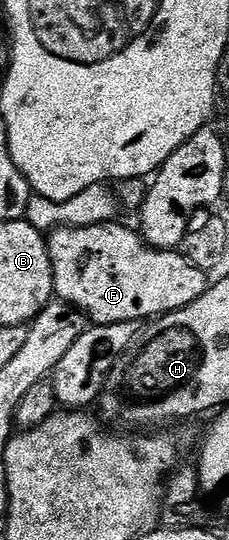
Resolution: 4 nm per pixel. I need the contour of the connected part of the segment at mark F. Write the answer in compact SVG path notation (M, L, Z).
M120 221L93 227L57 227L47 236L52 262L52 289L57 300L69 303L88 316L93 324L151 321L190 305L210 286L209 276L195 267L179 250L160 251L149 247L139 230L123 227Z

